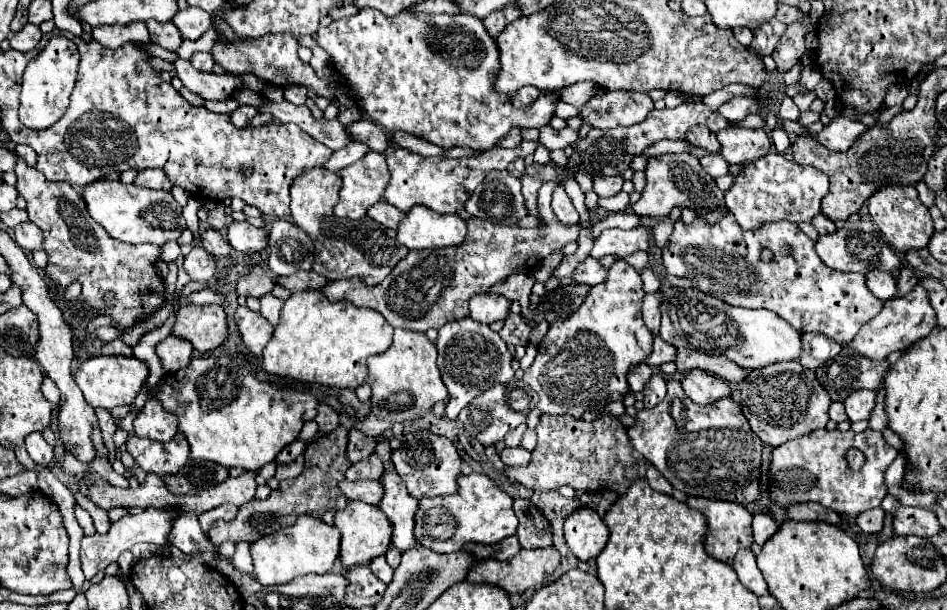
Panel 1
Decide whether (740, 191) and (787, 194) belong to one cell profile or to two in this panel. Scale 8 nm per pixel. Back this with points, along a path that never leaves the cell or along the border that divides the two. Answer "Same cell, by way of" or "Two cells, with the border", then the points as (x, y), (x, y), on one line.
Same cell, by way of (762, 185)

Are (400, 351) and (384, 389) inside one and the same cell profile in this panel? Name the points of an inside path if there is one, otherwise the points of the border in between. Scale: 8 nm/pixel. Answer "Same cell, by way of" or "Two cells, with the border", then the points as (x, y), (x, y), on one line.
Same cell, by way of (386, 370)

